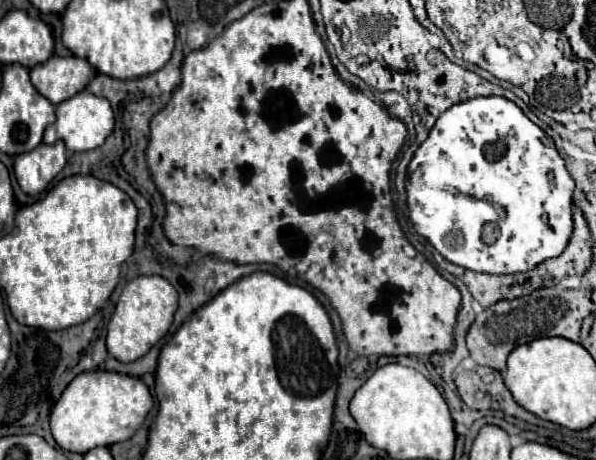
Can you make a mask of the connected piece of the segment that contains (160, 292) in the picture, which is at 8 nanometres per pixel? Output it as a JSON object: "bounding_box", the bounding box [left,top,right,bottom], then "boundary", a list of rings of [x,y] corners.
{"bounding_box":[107,275,177,361],"boundary":[[[139,275],[127,283],[117,301],[117,307],[107,325],[107,351],[123,361],[135,361],[145,355],[171,327],[173,315],[177,311],[177,291],[169,281],[159,275]]]}

